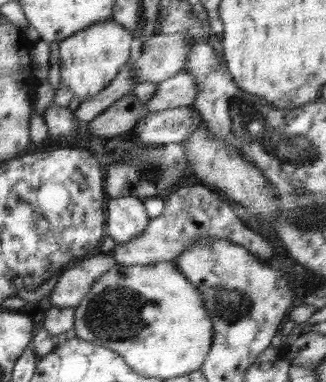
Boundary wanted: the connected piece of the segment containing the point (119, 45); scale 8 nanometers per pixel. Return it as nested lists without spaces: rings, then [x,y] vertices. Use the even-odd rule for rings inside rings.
[[[112,18],[94,23],[59,43],[60,75],[62,85],[70,87],[74,96],[86,101],[98,95],[118,75],[118,72],[130,61],[130,43],[133,37],[130,31],[116,23]]]

